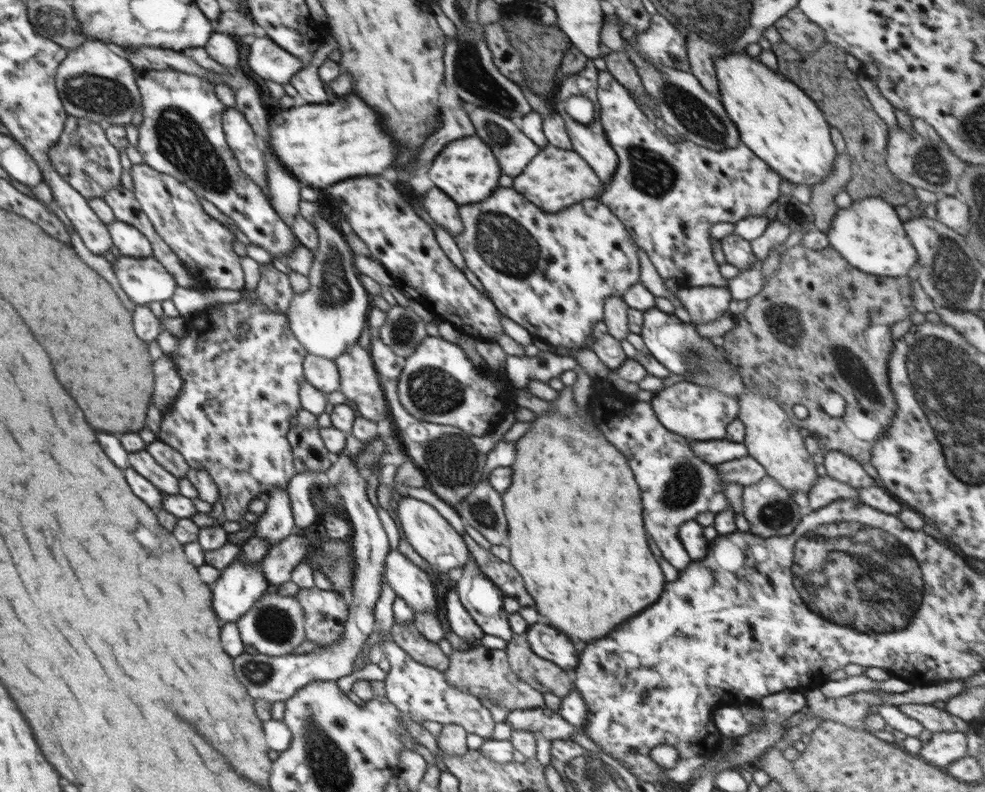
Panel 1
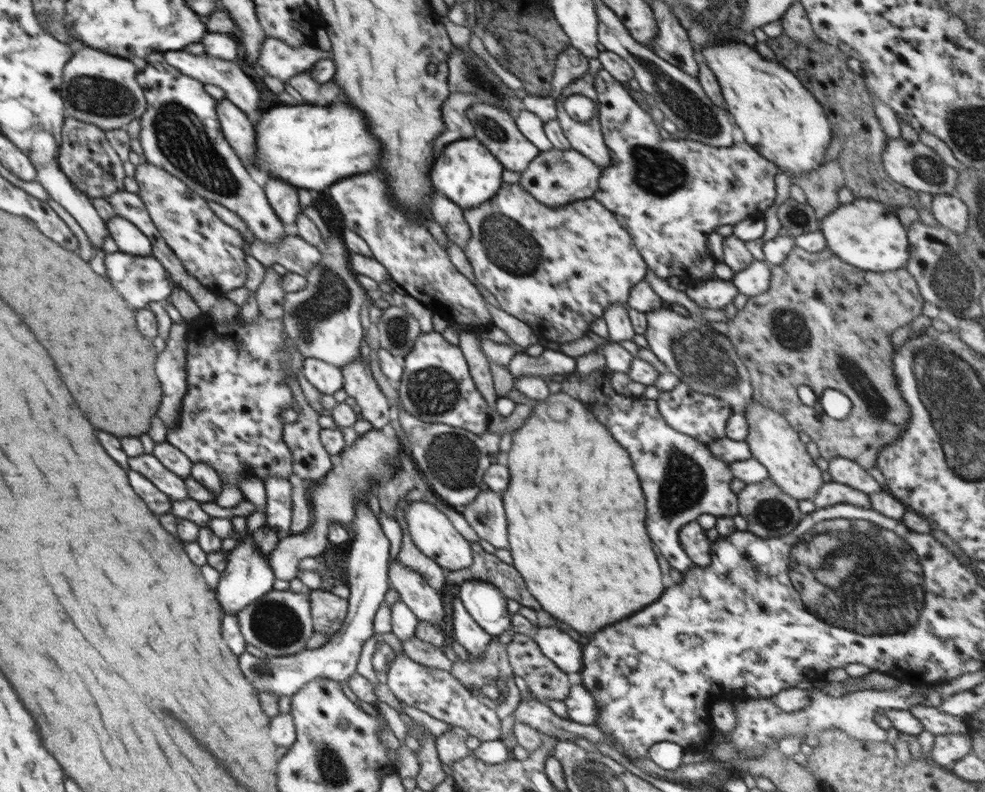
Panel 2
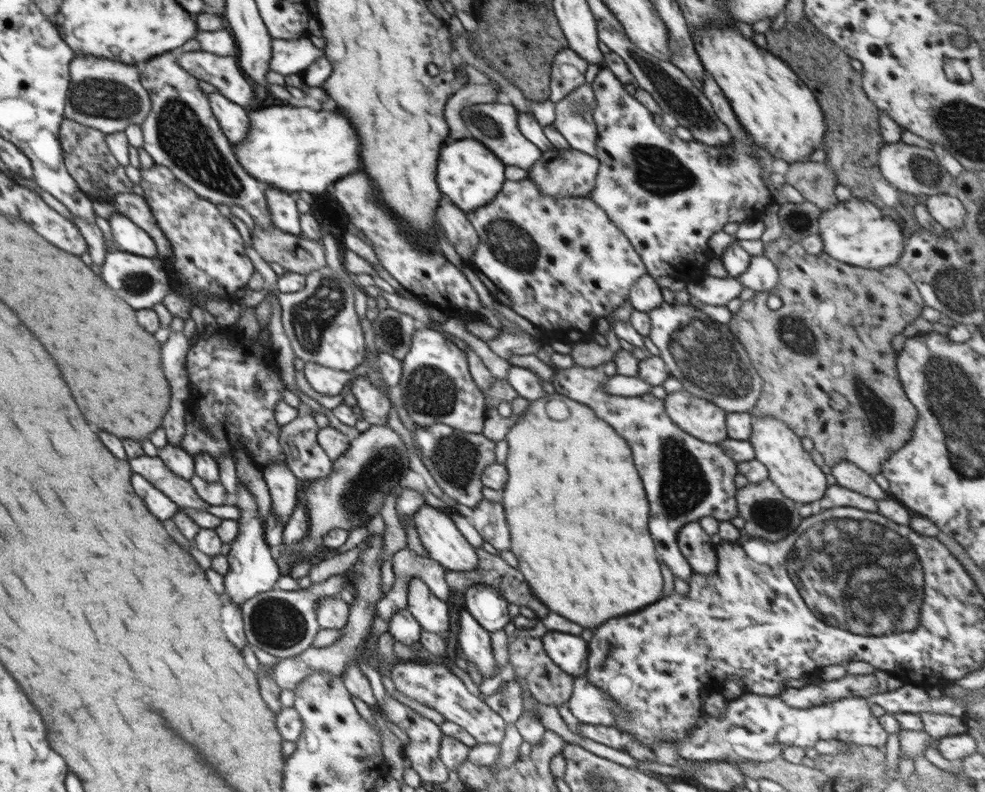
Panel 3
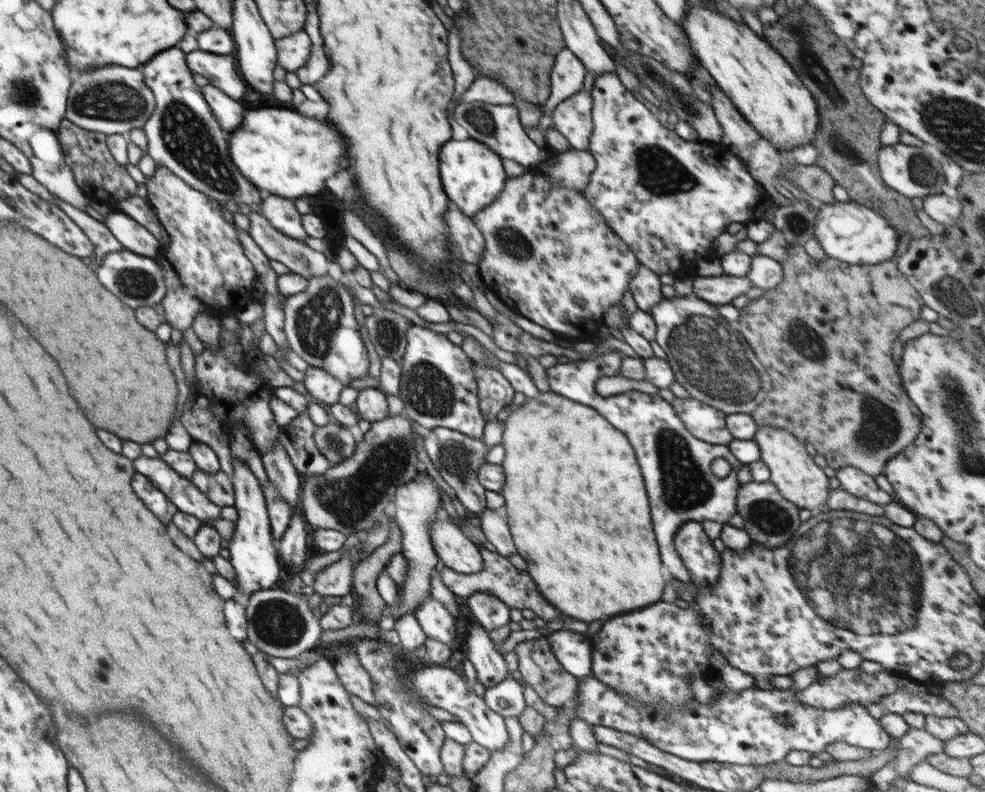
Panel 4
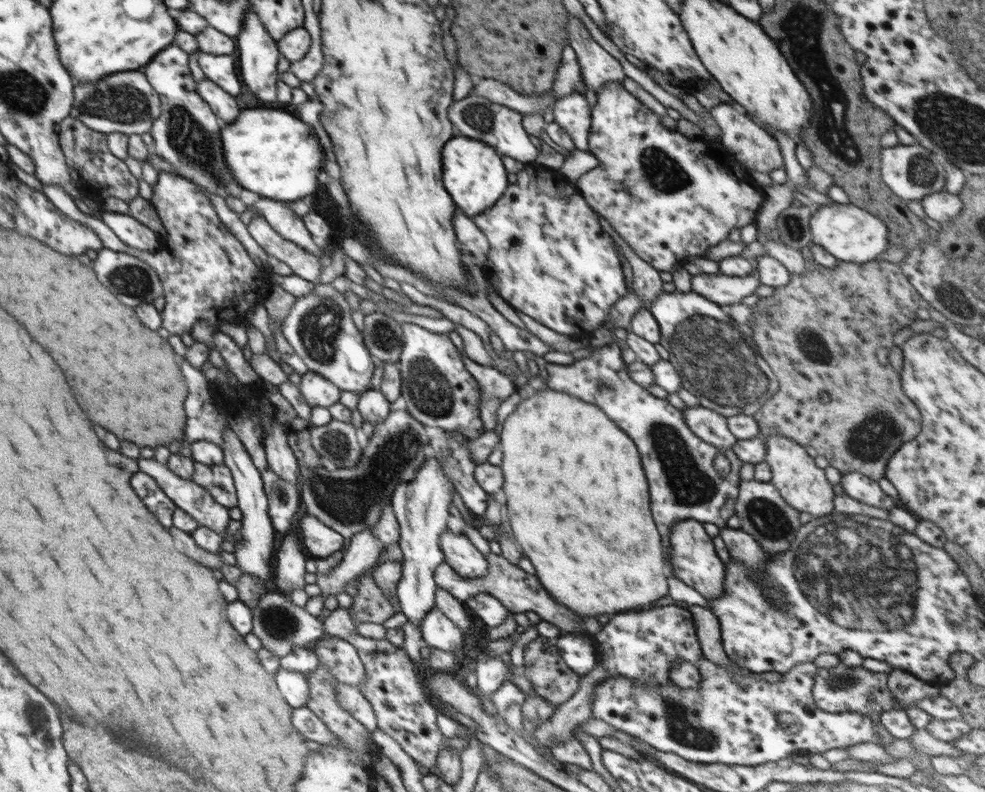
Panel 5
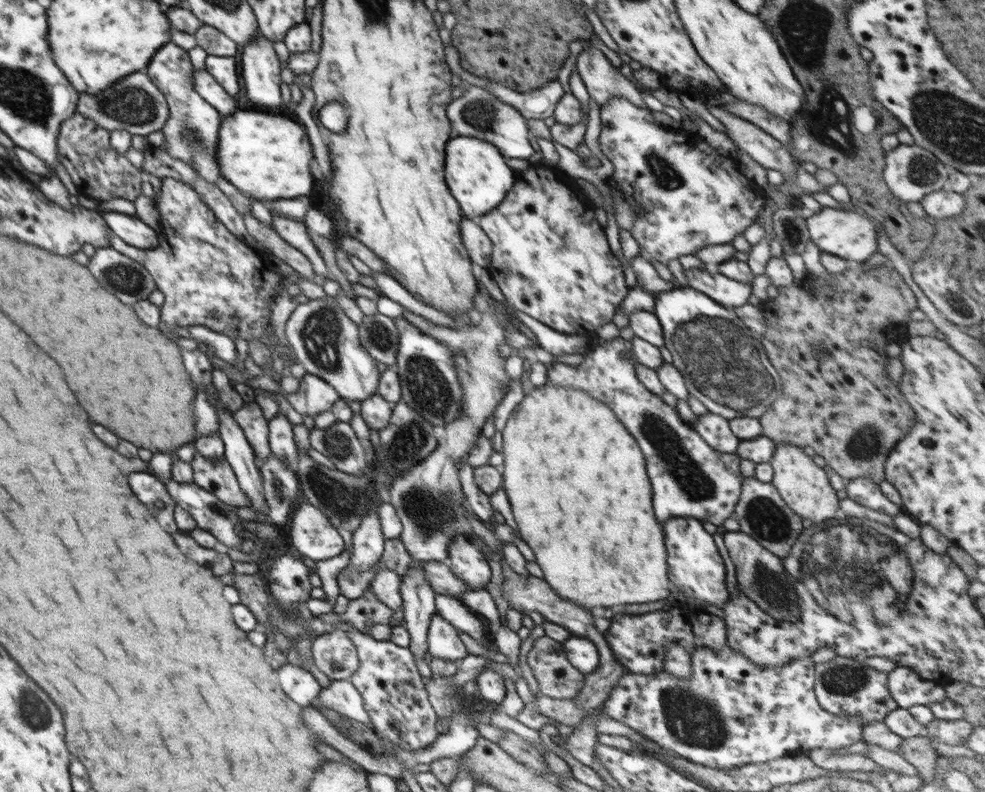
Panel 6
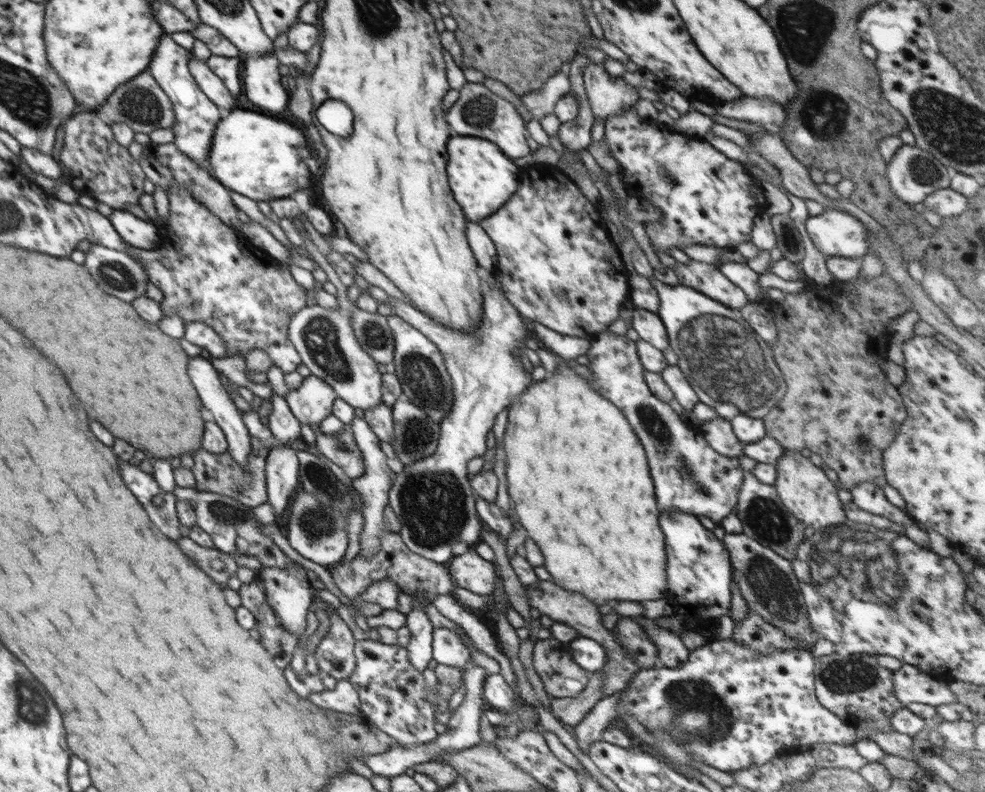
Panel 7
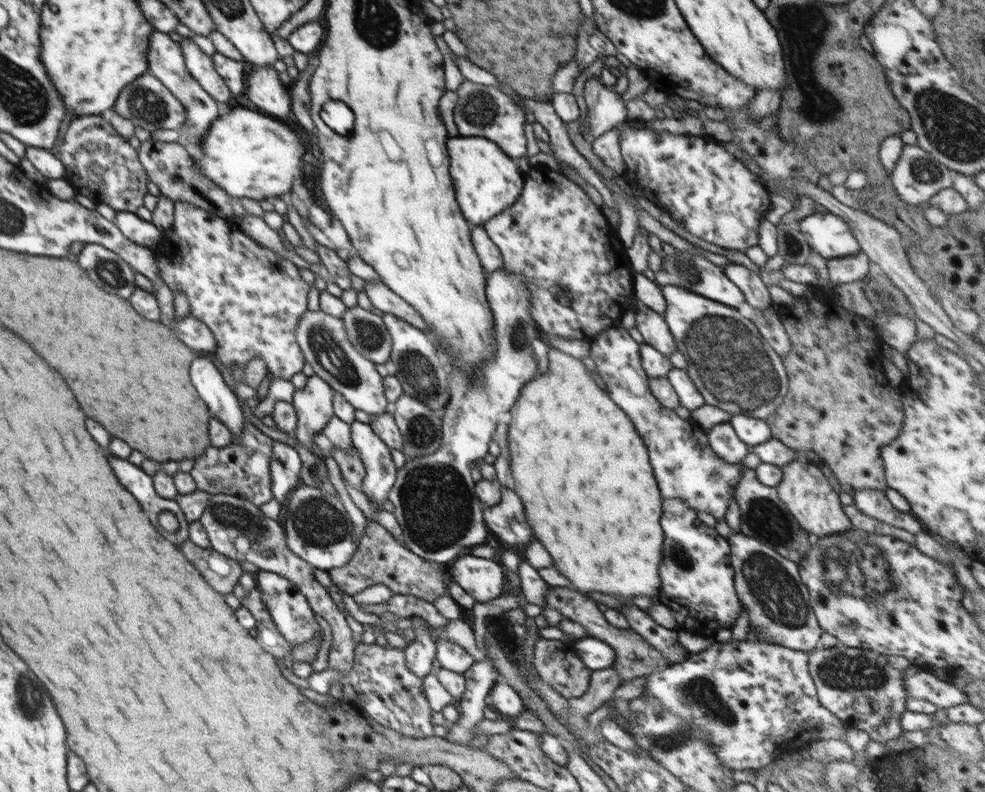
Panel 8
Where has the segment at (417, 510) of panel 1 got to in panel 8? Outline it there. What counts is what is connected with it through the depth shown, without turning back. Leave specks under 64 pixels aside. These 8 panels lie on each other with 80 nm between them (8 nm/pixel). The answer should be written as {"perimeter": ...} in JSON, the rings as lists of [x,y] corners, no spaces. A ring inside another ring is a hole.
{"perimeter":[[[460,554],[446,567],[446,572],[468,594],[471,594],[477,603],[495,600],[507,588],[503,565],[492,559]]]}

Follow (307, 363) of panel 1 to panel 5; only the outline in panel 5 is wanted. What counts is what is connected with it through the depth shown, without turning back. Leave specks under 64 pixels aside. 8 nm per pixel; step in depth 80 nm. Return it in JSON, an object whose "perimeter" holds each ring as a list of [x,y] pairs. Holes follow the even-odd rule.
{"perimeter":[[[309,370],[301,376],[299,389],[310,407],[328,408],[340,400],[341,390],[327,378],[314,371]]]}

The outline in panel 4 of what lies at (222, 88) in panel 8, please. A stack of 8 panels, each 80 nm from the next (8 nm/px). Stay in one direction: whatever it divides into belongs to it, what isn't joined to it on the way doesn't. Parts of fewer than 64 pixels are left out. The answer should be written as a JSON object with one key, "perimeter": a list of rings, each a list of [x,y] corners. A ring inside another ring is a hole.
{"perimeter":[[[205,84],[201,91],[222,129],[227,133],[234,132],[242,124],[244,108],[213,84]]]}

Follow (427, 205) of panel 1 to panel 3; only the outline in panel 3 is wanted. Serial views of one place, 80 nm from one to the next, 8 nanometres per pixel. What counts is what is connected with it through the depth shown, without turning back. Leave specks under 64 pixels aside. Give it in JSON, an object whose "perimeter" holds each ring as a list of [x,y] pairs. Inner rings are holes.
{"perimeter":[[[443,196],[434,216],[440,224],[442,234],[448,238],[461,258],[469,262],[473,258],[475,247],[478,246],[480,239],[466,213]]]}

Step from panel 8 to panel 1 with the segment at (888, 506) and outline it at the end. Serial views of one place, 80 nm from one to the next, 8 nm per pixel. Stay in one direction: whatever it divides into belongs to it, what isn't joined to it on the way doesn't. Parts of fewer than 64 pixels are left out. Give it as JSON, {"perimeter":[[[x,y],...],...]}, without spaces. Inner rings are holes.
{"perimeter":[[[838,450],[824,453],[824,466],[827,475],[834,480],[852,486],[852,488],[868,488],[875,486],[878,481],[870,477],[859,462]]]}

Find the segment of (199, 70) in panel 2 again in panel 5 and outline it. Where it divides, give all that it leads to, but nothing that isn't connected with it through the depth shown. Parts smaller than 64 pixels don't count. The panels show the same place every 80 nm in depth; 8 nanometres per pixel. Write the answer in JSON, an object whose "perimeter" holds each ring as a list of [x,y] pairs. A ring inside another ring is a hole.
{"perimeter":[[[201,52],[198,59],[199,67],[204,71],[205,78],[215,82],[222,90],[232,96],[240,94],[242,82],[236,74],[236,60],[228,55],[206,54]]]}

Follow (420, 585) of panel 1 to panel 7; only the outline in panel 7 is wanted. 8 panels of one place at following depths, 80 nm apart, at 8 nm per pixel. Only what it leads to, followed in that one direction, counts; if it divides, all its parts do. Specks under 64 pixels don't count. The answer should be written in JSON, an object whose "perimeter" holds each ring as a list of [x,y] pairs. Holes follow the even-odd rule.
{"perimeter":[[[434,628],[432,657],[436,662],[464,669],[471,662],[471,653],[458,634],[448,628]]]}

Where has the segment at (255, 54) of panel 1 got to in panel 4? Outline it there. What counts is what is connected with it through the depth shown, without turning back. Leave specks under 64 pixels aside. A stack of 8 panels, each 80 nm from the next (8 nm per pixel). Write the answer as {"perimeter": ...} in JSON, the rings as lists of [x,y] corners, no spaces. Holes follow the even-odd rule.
{"perimeter":[[[304,29],[275,41],[277,48],[277,64],[282,65],[288,73],[305,63],[310,56],[310,37]]]}

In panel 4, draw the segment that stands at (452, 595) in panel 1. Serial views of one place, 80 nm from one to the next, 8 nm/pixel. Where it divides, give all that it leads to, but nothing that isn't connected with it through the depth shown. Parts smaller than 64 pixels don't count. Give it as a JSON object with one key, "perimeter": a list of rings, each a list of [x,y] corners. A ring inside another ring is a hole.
{"perimeter":[[[479,624],[468,626],[466,645],[462,649],[478,673],[477,680],[485,689],[496,687],[511,677],[503,655],[495,649],[489,632]]]}

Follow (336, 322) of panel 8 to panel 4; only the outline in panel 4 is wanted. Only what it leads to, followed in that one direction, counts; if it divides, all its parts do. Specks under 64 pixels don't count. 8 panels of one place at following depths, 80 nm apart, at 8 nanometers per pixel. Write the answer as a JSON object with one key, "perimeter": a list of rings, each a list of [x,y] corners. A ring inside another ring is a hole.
{"perimeter":[[[329,275],[308,279],[308,286],[298,294],[286,296],[284,332],[289,347],[309,366],[321,368],[337,378],[344,387],[352,380],[368,375],[370,360],[354,317],[354,296]]]}

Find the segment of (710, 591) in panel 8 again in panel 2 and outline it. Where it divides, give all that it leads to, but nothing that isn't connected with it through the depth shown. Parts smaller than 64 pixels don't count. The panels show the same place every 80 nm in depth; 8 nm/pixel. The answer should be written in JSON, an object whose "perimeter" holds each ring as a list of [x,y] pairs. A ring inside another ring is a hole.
{"perimeter":[[[697,520],[689,522],[680,529],[679,541],[695,566],[702,568],[710,566],[711,540]]]}

